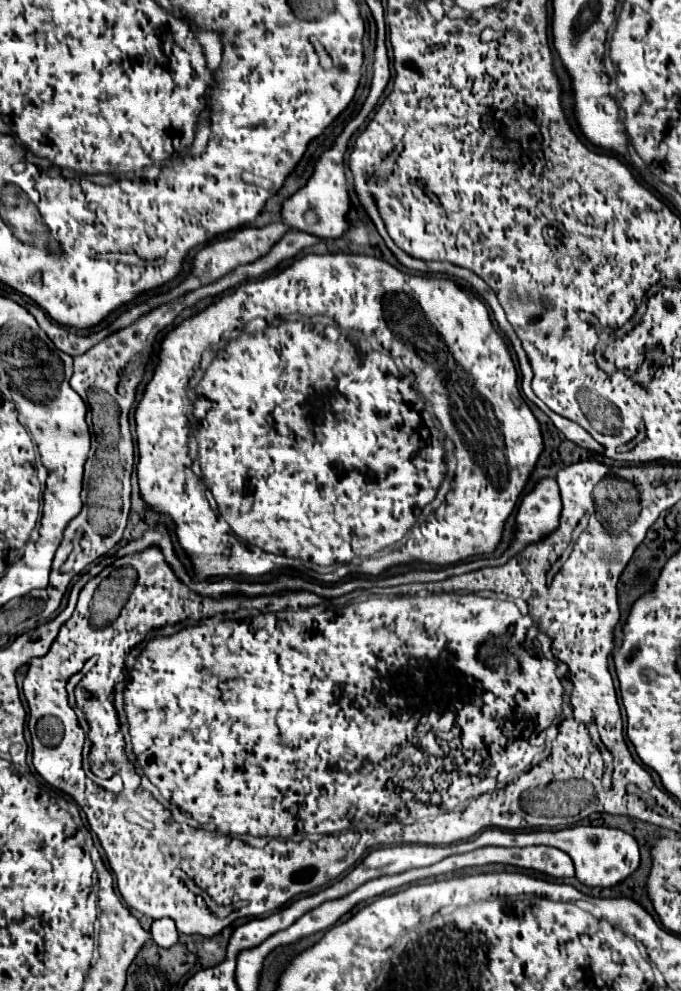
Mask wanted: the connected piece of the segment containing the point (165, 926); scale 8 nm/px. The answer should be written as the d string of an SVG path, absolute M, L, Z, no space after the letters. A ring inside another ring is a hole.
M168 917L156 919L152 921L152 929L150 929L152 939L160 945L160 947L172 947L178 943L178 931L174 927L174 921Z

